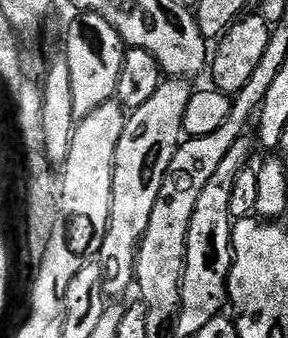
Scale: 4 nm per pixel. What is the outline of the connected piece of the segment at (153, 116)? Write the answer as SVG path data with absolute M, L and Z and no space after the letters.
M168 77L160 81L157 92L141 104L141 108L130 111L125 128L121 132L121 140L117 144L117 156L113 168L113 200L109 208L109 224L105 232L105 240L97 255L98 265L103 267L103 297L107 300L123 300L127 289L132 289L135 280L135 257L139 251L141 240L145 236L145 228L149 228L149 215L153 212L153 204L157 204L157 192L161 192L161 184L173 156L180 148L184 137L183 121L185 108L189 108L189 100L193 93L192 83L186 78Z

